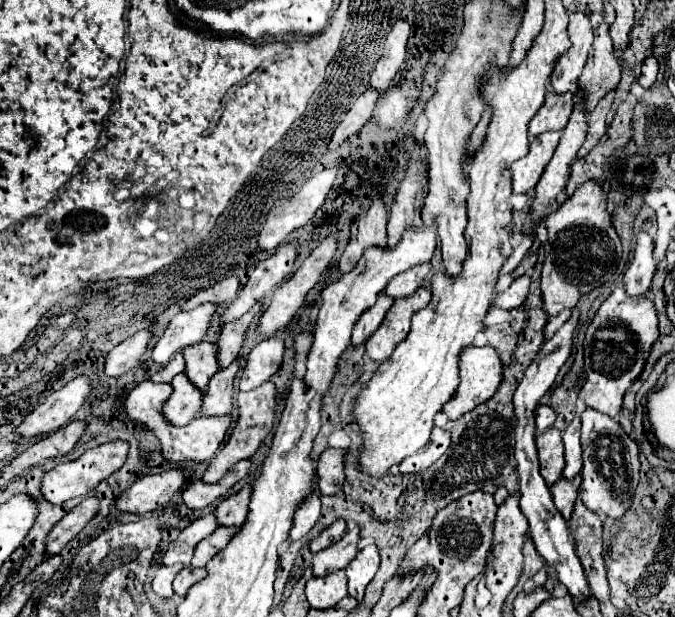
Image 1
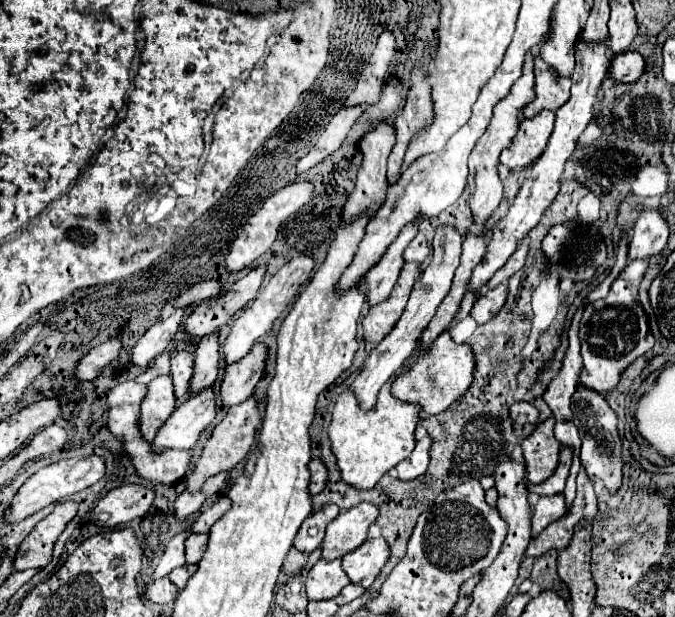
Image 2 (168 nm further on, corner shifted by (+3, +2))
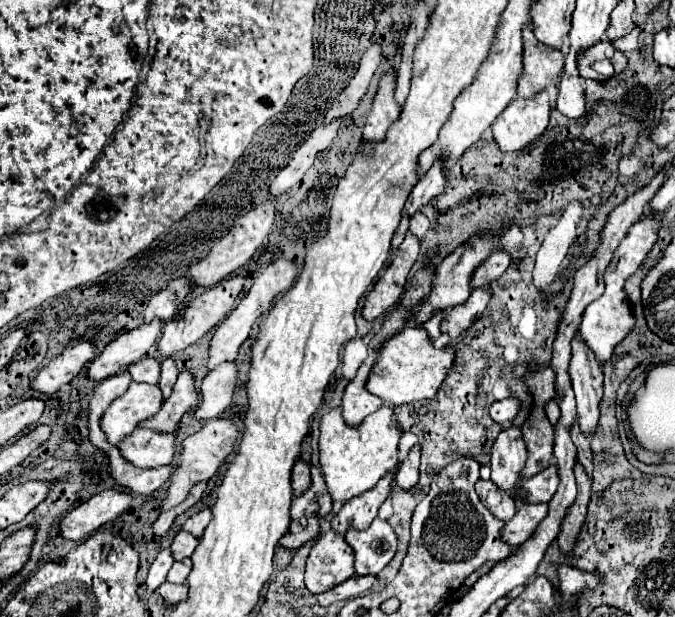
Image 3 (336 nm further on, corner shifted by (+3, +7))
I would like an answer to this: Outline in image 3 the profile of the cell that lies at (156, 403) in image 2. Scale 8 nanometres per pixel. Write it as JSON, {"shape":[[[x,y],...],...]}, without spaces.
{"shape":[[[132,382],[126,396],[114,400],[102,416],[102,430],[106,432],[110,444],[120,444],[140,426],[140,422],[158,414],[162,402],[164,398],[158,386]]]}

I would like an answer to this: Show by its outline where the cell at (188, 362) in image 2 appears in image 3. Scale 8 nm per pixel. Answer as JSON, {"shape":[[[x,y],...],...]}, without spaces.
{"shape":[[[166,358],[162,362],[162,376],[160,376],[160,382],[158,386],[162,388],[162,394],[164,398],[168,398],[172,394],[172,388],[176,384],[176,378],[178,378],[178,368],[176,368],[176,362],[174,358]]]}

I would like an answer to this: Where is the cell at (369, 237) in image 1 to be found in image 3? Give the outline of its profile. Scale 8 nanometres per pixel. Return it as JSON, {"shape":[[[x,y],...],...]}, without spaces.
{"shape":[[[388,70],[380,80],[378,94],[374,96],[374,104],[364,126],[362,136],[364,144],[386,140],[386,132],[400,118],[402,108],[394,102],[394,88],[396,88],[396,76],[392,70]]]}

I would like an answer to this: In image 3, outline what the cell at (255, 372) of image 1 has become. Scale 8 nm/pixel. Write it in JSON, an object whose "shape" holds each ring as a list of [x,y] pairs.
{"shape":[[[222,362],[210,370],[200,384],[200,406],[194,412],[196,420],[218,418],[232,402],[234,388],[238,382],[236,362]]]}

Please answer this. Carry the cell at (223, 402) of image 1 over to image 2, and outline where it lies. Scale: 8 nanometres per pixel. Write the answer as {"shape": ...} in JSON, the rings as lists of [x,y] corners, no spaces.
{"shape":[[[204,389],[198,395],[182,401],[176,411],[166,419],[166,425],[158,429],[152,439],[152,451],[166,449],[190,449],[198,441],[200,433],[210,427],[216,415],[216,395],[212,389]]]}

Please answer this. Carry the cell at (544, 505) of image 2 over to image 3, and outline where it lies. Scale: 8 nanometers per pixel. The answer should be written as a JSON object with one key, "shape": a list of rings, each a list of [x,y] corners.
{"shape":[[[522,504],[516,510],[516,516],[506,522],[506,528],[502,530],[502,540],[506,540],[512,546],[524,544],[538,524],[546,518],[548,504]]]}

